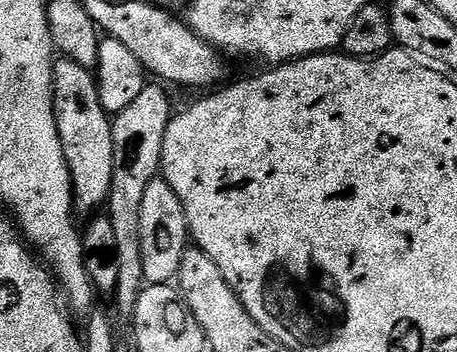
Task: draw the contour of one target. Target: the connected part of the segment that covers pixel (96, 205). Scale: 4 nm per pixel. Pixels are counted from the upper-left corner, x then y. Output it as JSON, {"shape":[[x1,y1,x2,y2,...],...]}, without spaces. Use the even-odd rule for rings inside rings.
{"shape":[[64,57,58,58,53,64,53,112,55,113,55,121,59,129,59,141,63,141,63,157,67,157,67,169,71,173,71,181,73,182,73,206,78,212,81,211,86,217,92,216,94,213,100,212,102,208,108,204,109,194,111,193,111,173,115,169,115,145,113,144,113,125,111,116,103,109,103,105,99,101,99,91,97,89,97,80,94,72,83,65,75,65,75,61]]}

